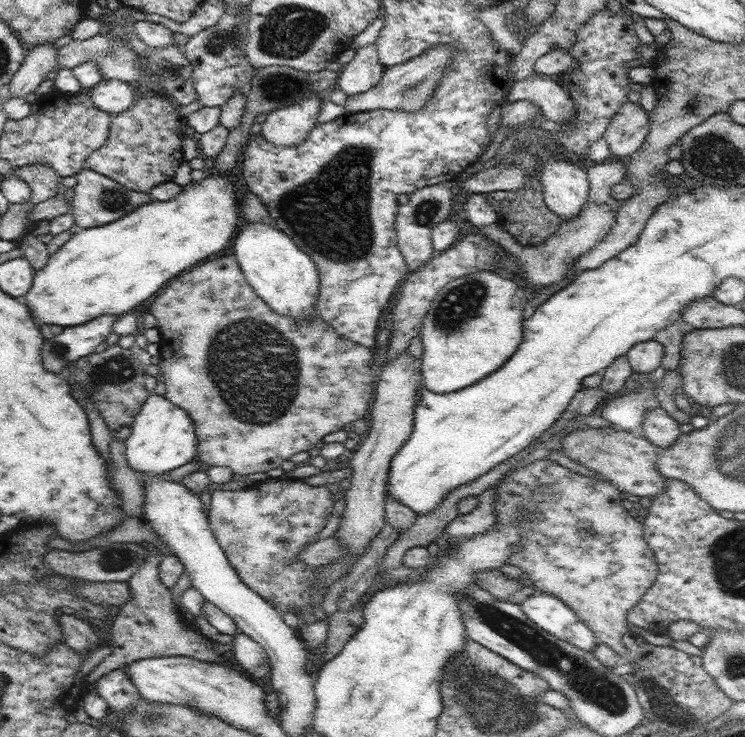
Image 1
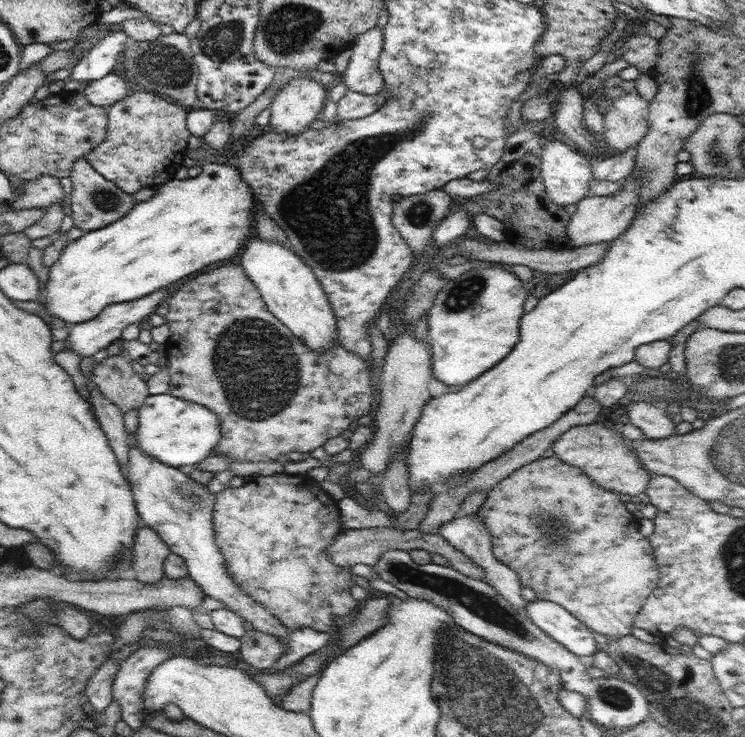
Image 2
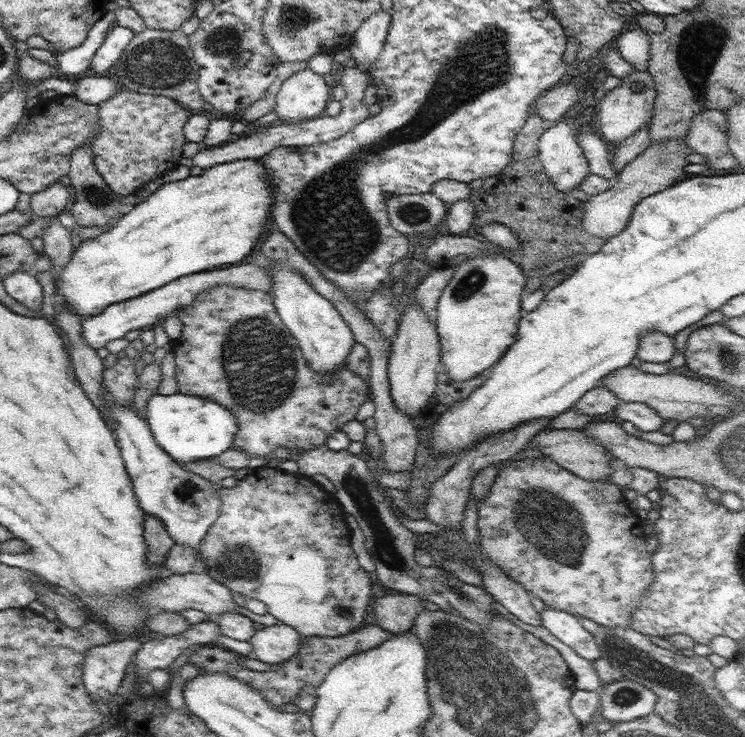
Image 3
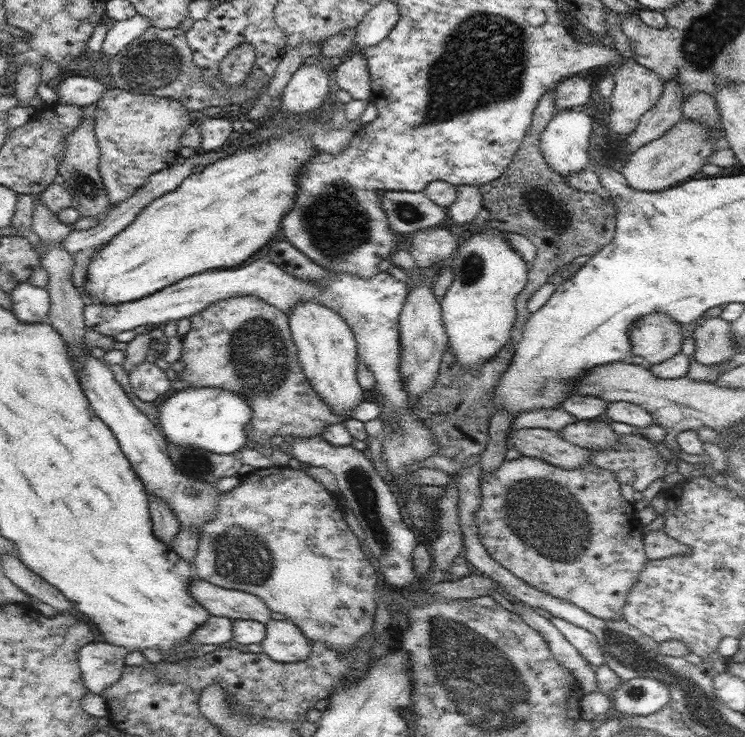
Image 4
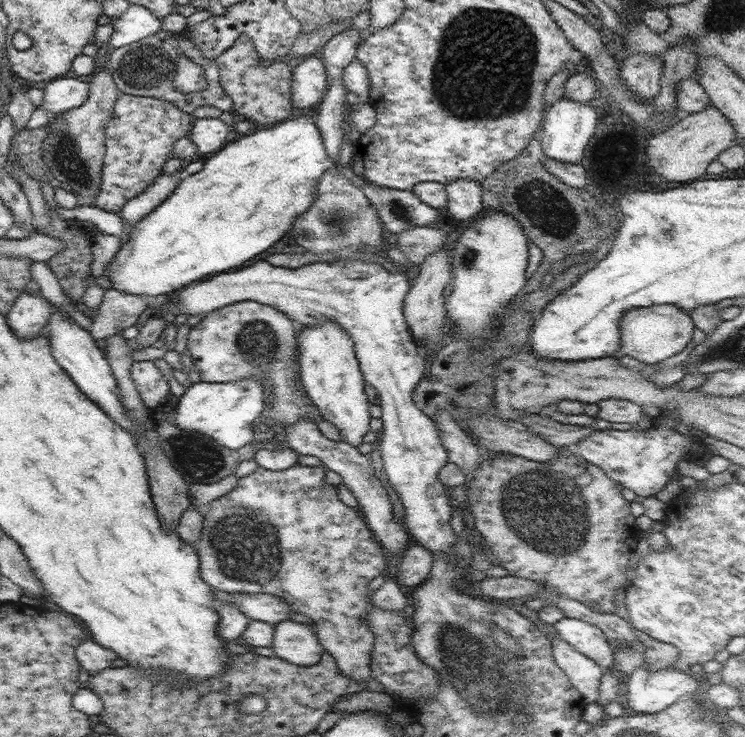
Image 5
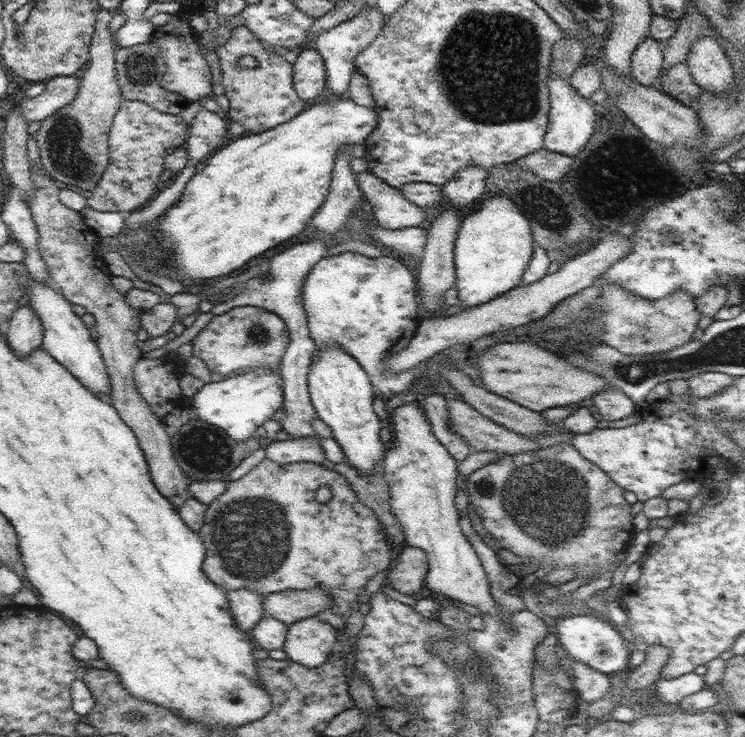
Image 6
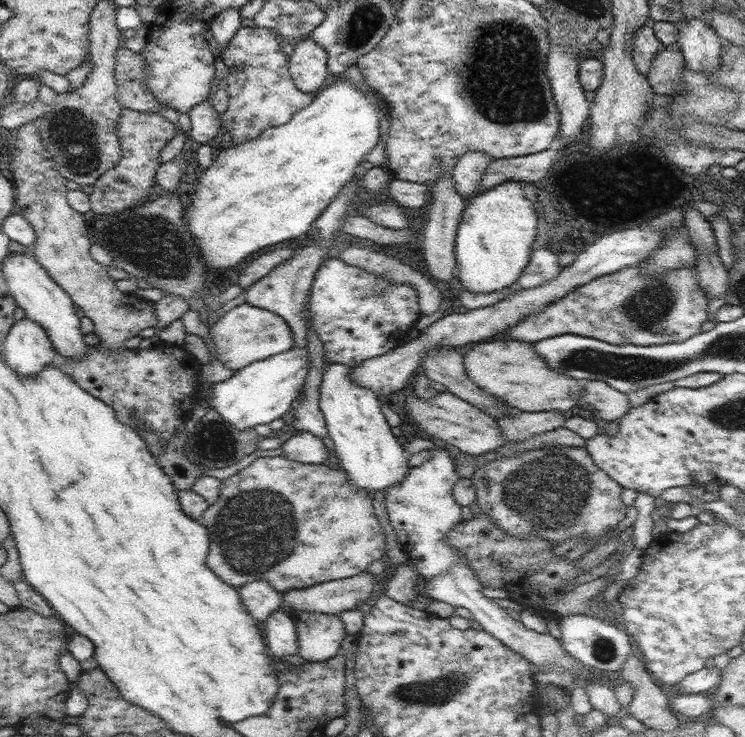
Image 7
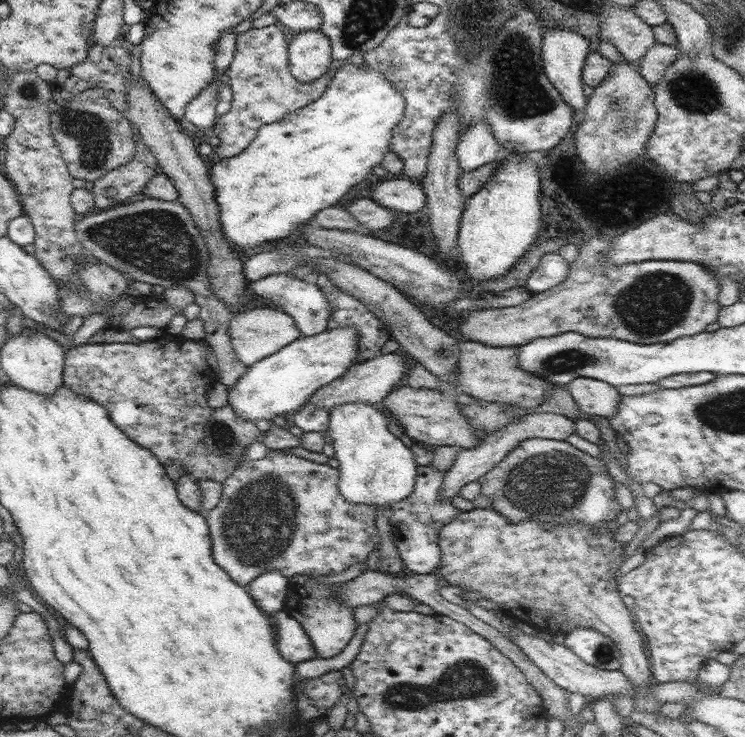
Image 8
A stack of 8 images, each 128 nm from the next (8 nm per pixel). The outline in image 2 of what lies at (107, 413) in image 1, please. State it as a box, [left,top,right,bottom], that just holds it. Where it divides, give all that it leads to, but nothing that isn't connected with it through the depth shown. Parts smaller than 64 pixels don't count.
[91,353,149,414]

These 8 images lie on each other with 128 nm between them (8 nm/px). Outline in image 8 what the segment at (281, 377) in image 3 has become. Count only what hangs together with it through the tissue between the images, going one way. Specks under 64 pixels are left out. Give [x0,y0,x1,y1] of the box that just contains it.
[228,308,302,368]

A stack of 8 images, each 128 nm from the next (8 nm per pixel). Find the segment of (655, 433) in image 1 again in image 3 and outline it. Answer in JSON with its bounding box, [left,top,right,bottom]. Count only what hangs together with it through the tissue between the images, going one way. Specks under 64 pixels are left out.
[615,401,666,432]

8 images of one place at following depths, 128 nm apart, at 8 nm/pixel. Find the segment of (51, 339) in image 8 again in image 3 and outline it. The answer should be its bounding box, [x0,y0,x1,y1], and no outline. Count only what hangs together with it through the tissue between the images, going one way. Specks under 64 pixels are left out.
[3,271,43,310]

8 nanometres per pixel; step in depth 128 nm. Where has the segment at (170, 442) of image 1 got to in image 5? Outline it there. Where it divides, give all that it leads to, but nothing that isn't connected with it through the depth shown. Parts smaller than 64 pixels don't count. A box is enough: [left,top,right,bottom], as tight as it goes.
[174,379,266,450]

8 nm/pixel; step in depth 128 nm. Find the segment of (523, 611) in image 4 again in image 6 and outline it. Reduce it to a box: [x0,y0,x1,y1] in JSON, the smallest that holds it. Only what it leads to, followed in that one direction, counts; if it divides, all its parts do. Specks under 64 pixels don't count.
[572,660,612,703]

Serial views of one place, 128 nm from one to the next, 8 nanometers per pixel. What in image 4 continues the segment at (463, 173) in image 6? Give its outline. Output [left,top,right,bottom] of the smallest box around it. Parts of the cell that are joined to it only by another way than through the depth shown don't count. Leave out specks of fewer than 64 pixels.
[447,184,482,224]

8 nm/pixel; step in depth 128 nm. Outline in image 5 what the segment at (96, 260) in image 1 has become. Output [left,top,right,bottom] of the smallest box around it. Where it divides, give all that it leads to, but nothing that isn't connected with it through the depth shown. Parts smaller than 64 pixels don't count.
[105,116,332,298]

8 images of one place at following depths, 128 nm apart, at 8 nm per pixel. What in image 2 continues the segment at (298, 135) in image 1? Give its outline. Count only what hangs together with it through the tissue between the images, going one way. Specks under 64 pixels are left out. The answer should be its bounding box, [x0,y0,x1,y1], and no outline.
[267,76,329,135]

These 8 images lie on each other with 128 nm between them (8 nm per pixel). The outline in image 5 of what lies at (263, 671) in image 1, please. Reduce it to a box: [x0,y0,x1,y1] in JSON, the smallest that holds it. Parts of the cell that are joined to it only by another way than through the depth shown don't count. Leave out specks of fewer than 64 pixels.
[271,619,324,666]

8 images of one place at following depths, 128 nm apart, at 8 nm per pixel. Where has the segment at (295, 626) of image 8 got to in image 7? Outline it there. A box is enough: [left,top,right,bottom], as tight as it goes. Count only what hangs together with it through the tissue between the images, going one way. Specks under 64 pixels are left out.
[263,611,298,656]

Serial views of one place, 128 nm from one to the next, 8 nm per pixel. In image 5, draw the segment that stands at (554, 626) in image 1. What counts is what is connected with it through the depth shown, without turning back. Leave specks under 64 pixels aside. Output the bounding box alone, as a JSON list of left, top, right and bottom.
[554,617,616,670]

